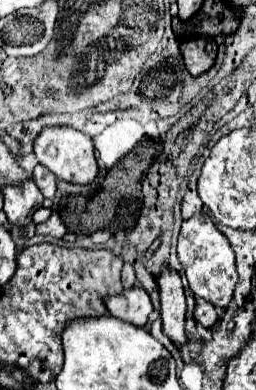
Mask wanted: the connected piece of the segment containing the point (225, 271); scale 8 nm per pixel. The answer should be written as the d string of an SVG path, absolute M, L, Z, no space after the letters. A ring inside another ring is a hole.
M197 212L189 220L183 220L177 252L179 252L179 260L185 268L189 288L193 290L193 294L211 302L213 306L227 308L227 302L231 302L231 296L237 284L235 254L227 236L217 228L217 224L213 222L209 214Z

